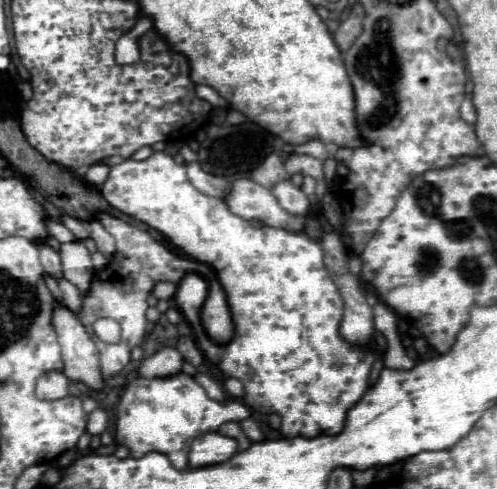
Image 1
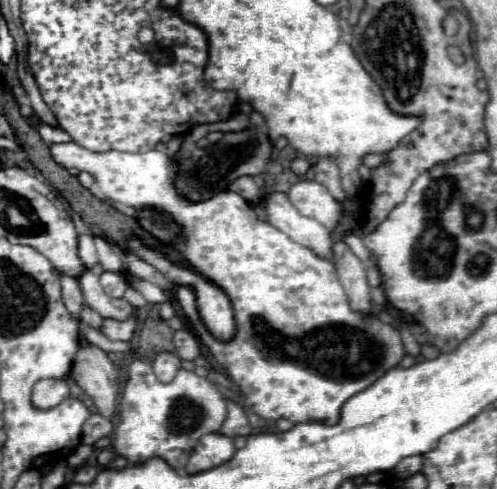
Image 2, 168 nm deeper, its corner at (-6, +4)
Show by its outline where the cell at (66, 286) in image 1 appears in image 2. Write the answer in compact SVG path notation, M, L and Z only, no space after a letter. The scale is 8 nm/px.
M84 306L84 310L82 310L82 322L84 322L84 324L88 324L88 326L92 326L92 328L96 328L96 330L100 330L100 328L102 328L104 318L102 318L102 316L98 316L98 312L94 312L92 308Z

